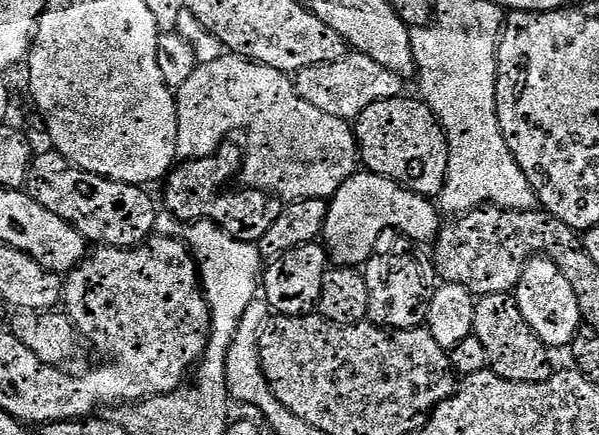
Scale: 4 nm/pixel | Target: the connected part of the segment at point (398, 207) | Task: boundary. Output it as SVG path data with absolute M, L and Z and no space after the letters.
M367 170L357 171L330 198L322 240L331 263L345 268L367 265L377 255L380 239L391 228L416 240L435 241L440 235L442 221L432 204L435 203L429 197L419 196L390 178L376 176Z

